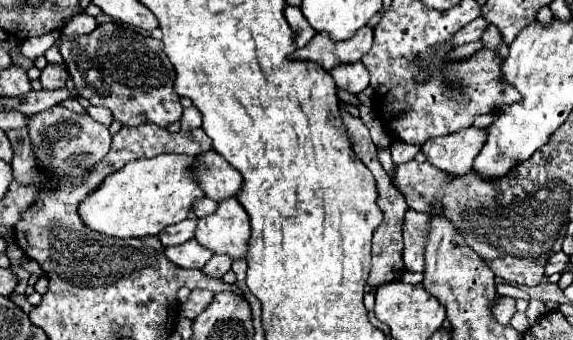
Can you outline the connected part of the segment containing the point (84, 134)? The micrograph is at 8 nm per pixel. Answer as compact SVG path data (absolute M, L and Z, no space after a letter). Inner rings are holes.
M53 106L45 112L31 116L27 130L39 164L45 166L45 170L51 170L53 174L65 178L77 178L85 170L93 168L109 152L111 146L111 134L107 126L95 122L87 112L75 114L63 106Z

